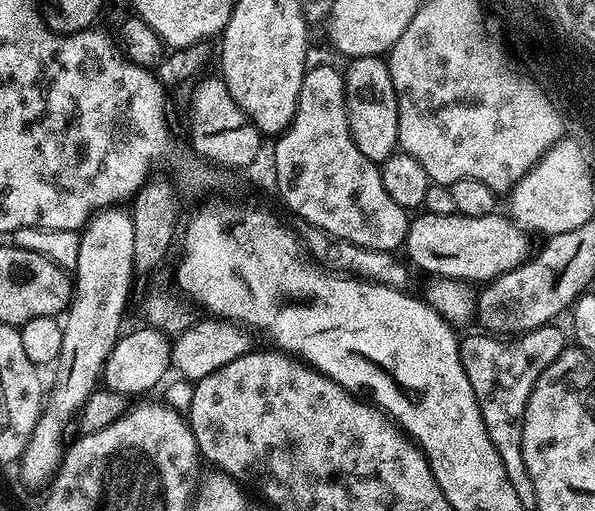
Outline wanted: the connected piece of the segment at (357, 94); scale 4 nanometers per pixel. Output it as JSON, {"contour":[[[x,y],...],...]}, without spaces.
{"contour":[[[364,55],[350,62],[349,68],[344,68],[345,81],[345,112],[349,122],[349,132],[363,157],[367,157],[375,164],[380,165],[387,156],[398,150],[397,146],[397,98],[395,89],[391,85],[389,64],[380,55]]]}

